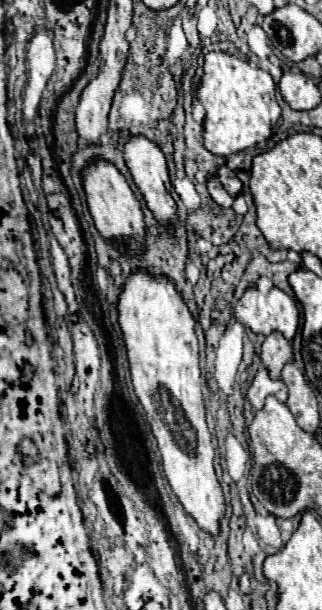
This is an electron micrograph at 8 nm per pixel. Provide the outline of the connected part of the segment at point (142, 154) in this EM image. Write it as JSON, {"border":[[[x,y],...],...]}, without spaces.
{"border":[[[132,135],[132,139],[128,139],[124,143],[124,161],[126,161],[126,167],[130,169],[130,173],[134,177],[134,183],[142,191],[142,195],[148,203],[148,209],[154,213],[154,217],[164,225],[174,225],[176,223],[176,203],[170,195],[170,179],[168,179],[168,169],[166,169],[166,157],[160,151],[160,147],[144,135]]]}

